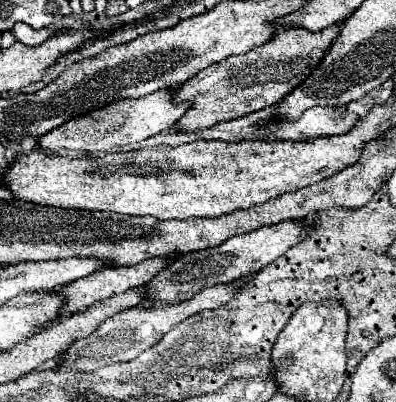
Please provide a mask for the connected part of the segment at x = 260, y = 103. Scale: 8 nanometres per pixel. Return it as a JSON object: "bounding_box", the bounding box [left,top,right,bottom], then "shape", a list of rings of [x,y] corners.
{"bounding_box":[172,26,340,136],"shape":[[[330,26],[322,32],[308,32],[302,28],[278,30],[278,34],[266,44],[242,56],[230,56],[220,64],[204,68],[172,94],[176,104],[186,100],[192,102],[186,114],[174,124],[176,134],[188,136],[194,132],[202,132],[220,122],[236,120],[256,110],[278,104],[290,90],[294,90],[294,86],[302,84],[302,78],[310,76],[314,66],[318,66],[324,52],[336,38],[338,30],[340,26]]]}

